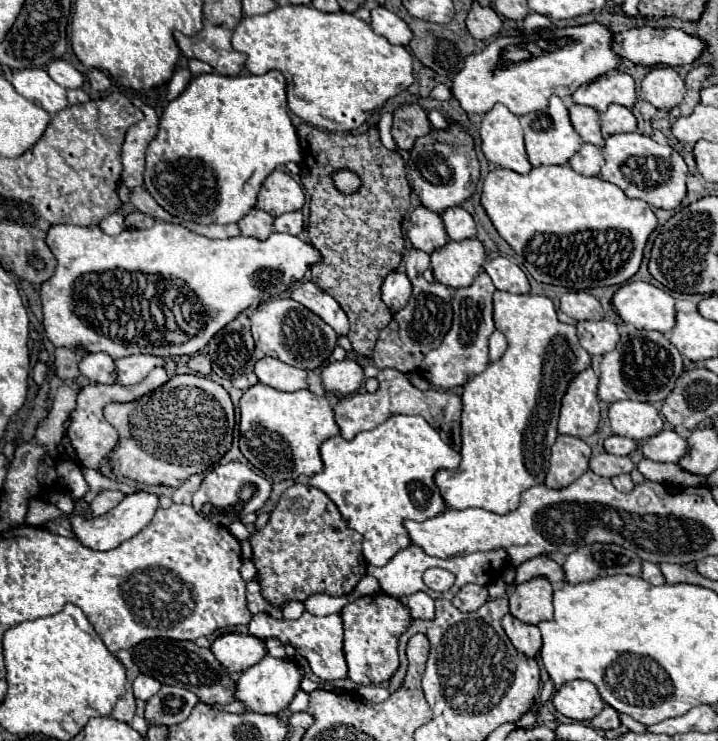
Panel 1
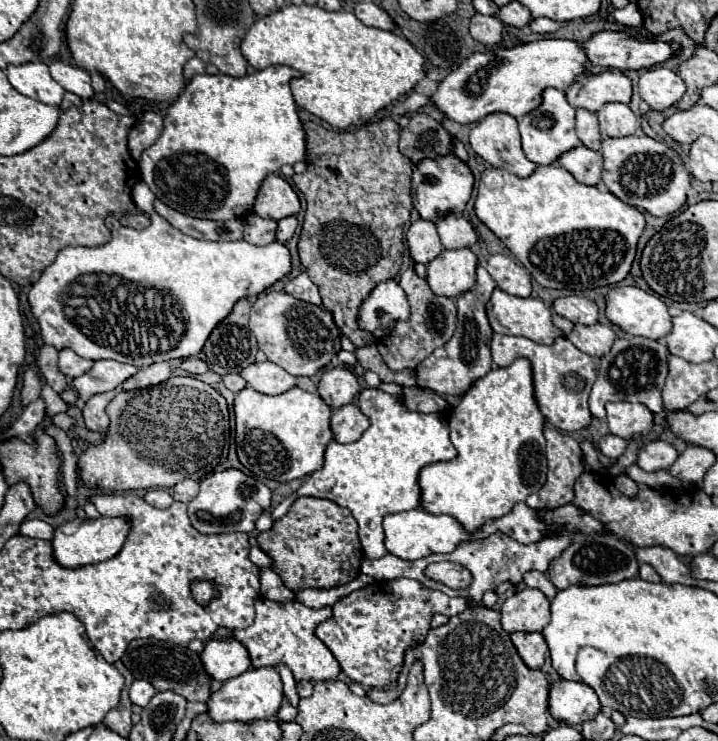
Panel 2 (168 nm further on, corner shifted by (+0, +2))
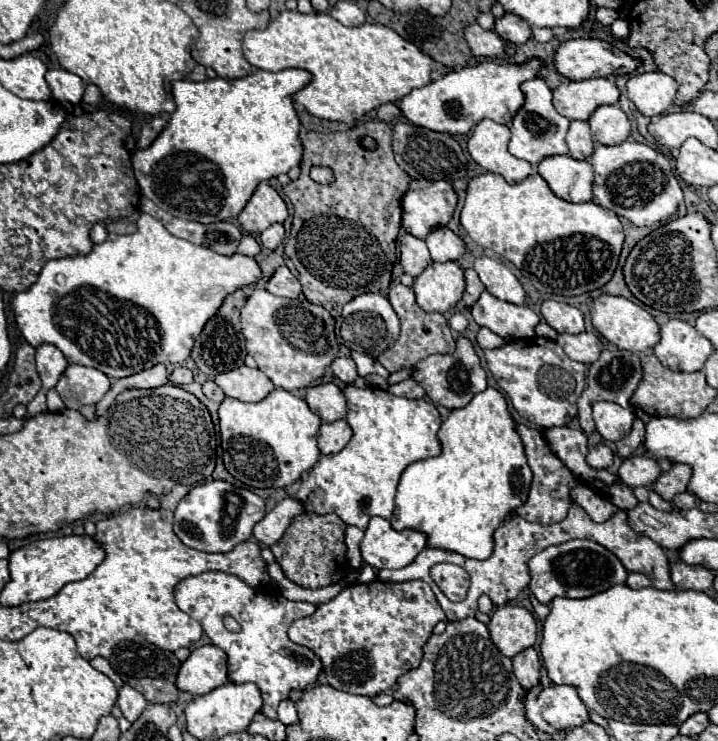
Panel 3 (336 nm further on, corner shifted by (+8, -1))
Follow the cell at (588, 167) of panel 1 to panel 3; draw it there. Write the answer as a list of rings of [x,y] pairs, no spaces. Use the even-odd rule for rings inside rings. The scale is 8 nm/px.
[[[548,156],[540,162],[538,174],[548,182],[552,192],[570,202],[588,202],[592,198],[594,170],[588,160],[574,160],[572,156]]]

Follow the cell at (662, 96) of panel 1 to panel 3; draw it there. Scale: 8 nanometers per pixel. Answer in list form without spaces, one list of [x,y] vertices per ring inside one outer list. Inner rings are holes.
[[[646,72],[632,76],[626,84],[628,98],[644,116],[660,116],[674,104],[678,82],[662,72]]]

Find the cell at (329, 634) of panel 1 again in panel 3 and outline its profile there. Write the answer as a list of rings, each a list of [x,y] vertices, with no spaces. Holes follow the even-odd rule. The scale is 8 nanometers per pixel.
[[[204,572],[190,576],[176,586],[176,604],[190,618],[196,618],[204,632],[210,636],[212,644],[220,646],[228,654],[228,674],[236,684],[254,682],[262,690],[264,712],[268,718],[276,718],[276,708],[288,698],[288,692],[314,684],[322,672],[320,658],[306,646],[298,646],[288,638],[288,626],[298,620],[312,616],[316,612],[314,604],[292,602],[282,594],[264,594],[256,588],[246,586],[238,576],[226,572]],[[222,616],[234,616],[242,630],[232,634],[224,628]]]

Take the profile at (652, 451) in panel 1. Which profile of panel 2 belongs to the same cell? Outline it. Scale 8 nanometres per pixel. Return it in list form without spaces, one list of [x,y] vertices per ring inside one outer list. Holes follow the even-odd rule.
[[[650,441],[640,449],[636,465],[648,473],[660,471],[660,469],[670,469],[670,465],[676,461],[678,451],[666,443],[666,441]]]

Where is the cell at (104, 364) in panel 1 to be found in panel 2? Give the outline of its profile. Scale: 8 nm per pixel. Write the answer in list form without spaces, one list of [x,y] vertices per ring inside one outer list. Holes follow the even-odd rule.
[[[62,349],[58,353],[58,369],[62,375],[66,377],[78,377],[82,373],[86,373],[90,367],[94,365],[94,361],[82,359],[80,355],[76,355],[72,349]]]

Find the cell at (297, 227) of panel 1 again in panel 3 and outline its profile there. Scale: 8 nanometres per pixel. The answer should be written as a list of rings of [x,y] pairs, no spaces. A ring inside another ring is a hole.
[[[272,224],[270,228],[266,228],[262,234],[260,234],[260,242],[262,246],[274,250],[278,244],[284,239],[284,226],[283,224]]]

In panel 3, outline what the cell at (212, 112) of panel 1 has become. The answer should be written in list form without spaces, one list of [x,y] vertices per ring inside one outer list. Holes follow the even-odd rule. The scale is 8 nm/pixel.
[[[300,68],[280,72],[254,70],[252,74],[236,80],[176,80],[172,84],[176,110],[172,112],[166,128],[148,148],[132,154],[132,168],[142,194],[176,218],[202,224],[236,218],[262,180],[270,180],[278,174],[286,174],[294,166],[300,166],[300,122],[292,106],[292,94],[308,82],[310,74]]]

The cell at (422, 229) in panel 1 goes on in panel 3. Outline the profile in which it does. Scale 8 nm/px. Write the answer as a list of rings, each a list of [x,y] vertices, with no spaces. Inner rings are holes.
[[[404,234],[400,240],[400,264],[406,274],[418,276],[432,262],[428,246],[422,238]]]

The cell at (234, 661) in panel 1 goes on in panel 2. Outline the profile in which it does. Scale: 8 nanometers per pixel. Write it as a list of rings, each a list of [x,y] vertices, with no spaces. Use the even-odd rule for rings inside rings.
[[[210,639],[200,653],[202,667],[210,673],[210,679],[228,681],[250,669],[250,655],[246,647],[236,639]]]

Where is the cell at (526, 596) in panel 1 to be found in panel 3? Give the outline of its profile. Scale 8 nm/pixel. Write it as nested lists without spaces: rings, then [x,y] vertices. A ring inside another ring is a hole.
[[[516,604],[498,606],[488,624],[490,638],[498,650],[512,658],[520,650],[534,646],[538,636],[538,622],[530,610]]]

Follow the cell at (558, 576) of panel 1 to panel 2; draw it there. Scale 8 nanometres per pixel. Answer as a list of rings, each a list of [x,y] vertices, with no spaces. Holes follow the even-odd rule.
[[[530,571],[530,573],[526,573],[524,575],[524,583],[528,585],[528,587],[532,587],[532,589],[538,589],[538,591],[542,591],[548,599],[554,599],[554,595],[556,595],[556,587],[550,583],[550,579],[544,575],[544,573],[540,573],[540,571]]]

